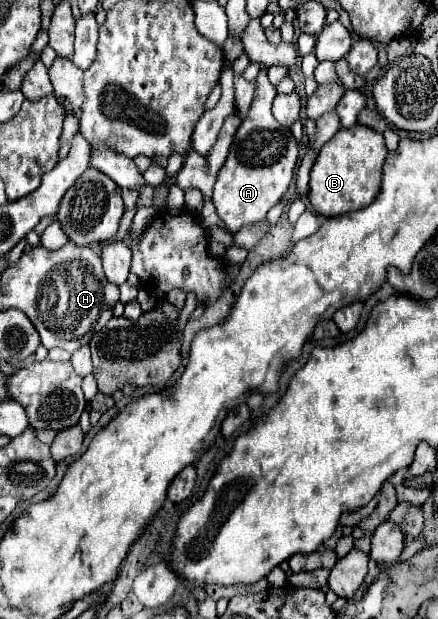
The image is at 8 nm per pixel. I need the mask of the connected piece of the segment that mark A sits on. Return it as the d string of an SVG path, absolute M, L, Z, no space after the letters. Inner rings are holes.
M261 64L257 74L255 100L235 134L229 156L217 174L215 192L213 192L213 204L217 216L223 220L229 232L237 232L243 226L263 222L267 212L277 202L281 202L295 176L299 144L293 138L293 134L273 118L271 114L273 98L275 98L275 88L267 80L267 66Z

